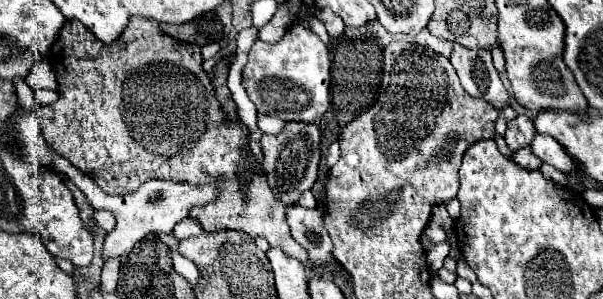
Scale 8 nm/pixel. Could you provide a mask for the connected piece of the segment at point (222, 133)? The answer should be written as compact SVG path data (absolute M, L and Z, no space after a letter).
M135 18L131 20L131 24L127 26L127 30L123 32L123 40L119 40L119 44L113 44L111 48L99 44L99 40L95 40L95 36L91 36L89 28L85 28L83 24L79 24L79 20L67 20L65 26L61 28L59 32L59 38L57 38L57 44L53 44L51 48L51 56L49 56L49 64L53 66L55 74L57 74L57 82L59 82L59 100L51 106L43 106L39 104L39 120L43 124L43 136L45 140L49 142L49 146L65 156L69 162L73 162L75 168L79 168L81 172L87 172L87 174L93 174L93 180L97 182L97 186L111 194L111 196L117 196L117 194L129 194L129 192L135 192L145 180L149 178L161 178L161 180L179 180L179 182L189 182L189 184L195 184L195 186L201 186L201 184L209 184L209 182L217 182L219 178L225 178L225 182L221 182L221 196L215 204L207 204L203 208L195 208L195 212L189 216L189 218L197 218L201 224L203 224L203 230L205 232L219 232L219 230L241 230L245 234L249 234L251 238L265 238L271 248L281 248L287 256L295 256L295 260L299 260L307 272L317 272L321 278L329 278L329 276L335 276L339 272L343 272L341 264L339 262L329 262L325 268L315 268L315 264L311 262L307 250L303 250L303 246L293 240L293 236L289 234L289 228L287 228L287 222L285 222L285 204L271 192L271 188L267 186L265 178L257 176L253 178L253 182L249 184L249 192L247 194L241 194L239 190L239 168L245 164L245 158L243 158L243 152L241 152L241 146L249 142L249 130L237 120L237 122L227 122L221 108L219 108L219 102L215 98L215 92L213 92L213 86L211 86L211 80L207 76L207 72L203 70L203 62L201 62L201 48L195 46L195 44L189 44L189 42L181 42L173 36L167 36L157 22L153 20L147 20L147 18Z

